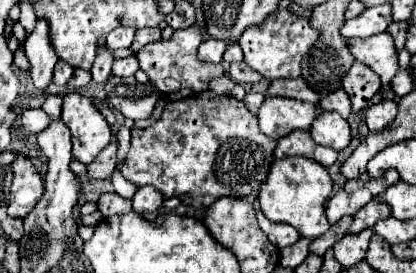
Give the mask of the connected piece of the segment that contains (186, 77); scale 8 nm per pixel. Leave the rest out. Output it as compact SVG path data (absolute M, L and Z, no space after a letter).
M193 23L191 27L187 29L179 29L173 33L171 39L167 41L155 41L155 43L149 43L145 45L135 57L139 59L139 65L141 69L147 73L149 81L159 89L159 91L165 91L165 93L175 93L175 91L181 91L183 87L191 89L193 93L201 93L201 91L207 91L209 87L209 81L215 79L215 77L221 77L225 73L223 65L217 63L205 63L201 59L197 59L197 49L203 41L203 35L201 35L201 27L197 23Z

